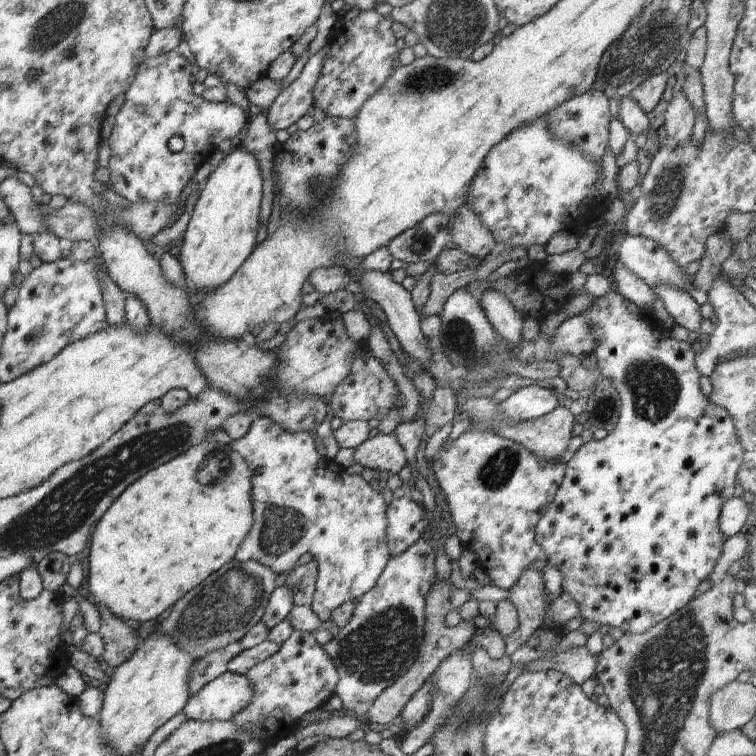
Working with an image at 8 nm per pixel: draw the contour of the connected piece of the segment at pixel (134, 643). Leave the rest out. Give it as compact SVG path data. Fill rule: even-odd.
M95 603L100 611L101 627L100 638L104 641L104 652L100 661L105 661L114 669L126 662L140 646L140 637L137 632L126 626L121 618L114 616L108 608Z

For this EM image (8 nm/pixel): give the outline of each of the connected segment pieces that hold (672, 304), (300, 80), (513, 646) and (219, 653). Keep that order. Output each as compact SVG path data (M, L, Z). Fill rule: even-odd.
M656 284L653 291L676 323L689 332L699 331L702 322L700 305L687 292L666 284Z
M324 47L312 55L306 62L300 76L293 81L285 90L282 90L266 110L266 120L272 132L286 130L296 124L306 113L311 112L314 97L314 86L320 76L322 64L326 58Z
M524 570L518 582L509 589L508 600L517 610L518 630L512 636L505 636L506 656L520 648L534 631L543 627L544 612L548 604L548 592L544 590L542 573L538 570Z
M238 641L209 652L204 658L194 659L194 666L192 666L192 672L188 678L189 696L198 694L206 684L228 671L228 663L242 651L242 644Z

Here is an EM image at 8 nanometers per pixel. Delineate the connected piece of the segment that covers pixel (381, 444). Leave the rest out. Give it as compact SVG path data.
M378 433L354 449L354 461L361 464L364 469L391 475L398 474L406 466L407 455L394 433Z

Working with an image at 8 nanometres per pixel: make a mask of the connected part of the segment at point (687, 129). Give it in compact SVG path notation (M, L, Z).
M682 90L674 92L665 110L664 118L663 126L674 144L684 144L690 140L696 115Z

